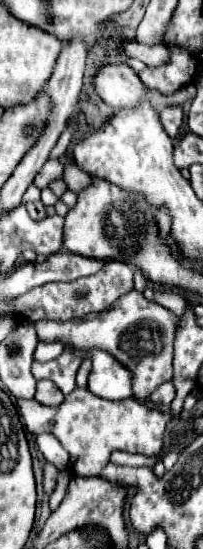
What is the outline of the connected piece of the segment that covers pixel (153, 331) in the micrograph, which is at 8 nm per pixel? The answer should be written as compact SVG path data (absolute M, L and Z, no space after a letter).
M132 290L126 296L120 296L110 310L98 312L96 316L86 316L82 320L40 320L36 322L36 332L40 340L56 342L68 340L80 350L98 346L110 352L114 358L124 362L126 368L134 374L134 398L146 400L160 384L172 380L172 340L174 340L176 316L164 306L148 302L140 292Z

